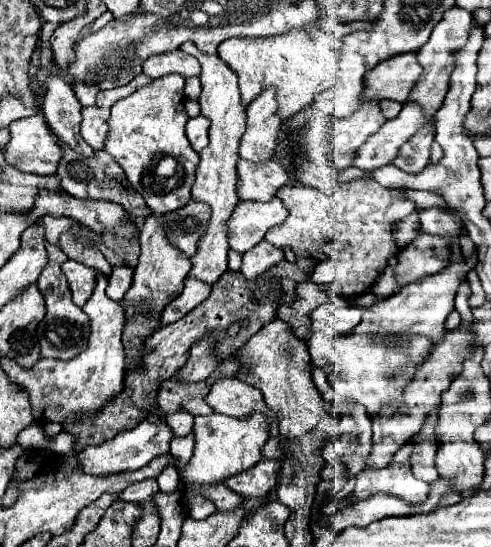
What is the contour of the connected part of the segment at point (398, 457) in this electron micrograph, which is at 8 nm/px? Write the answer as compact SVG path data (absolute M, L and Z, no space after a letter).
M407 442L394 454L387 468L361 470L357 474L357 484L353 492L355 498L367 498L373 492L389 492L389 494L397 494L405 502L425 500L427 484L423 480L417 480L411 474L411 464L409 464L411 450L413 450L413 444Z

